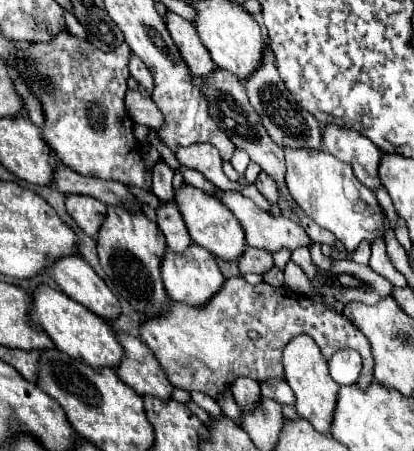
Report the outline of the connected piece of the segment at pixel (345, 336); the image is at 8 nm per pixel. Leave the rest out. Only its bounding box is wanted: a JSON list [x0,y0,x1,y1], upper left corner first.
[139,276,371,398]

